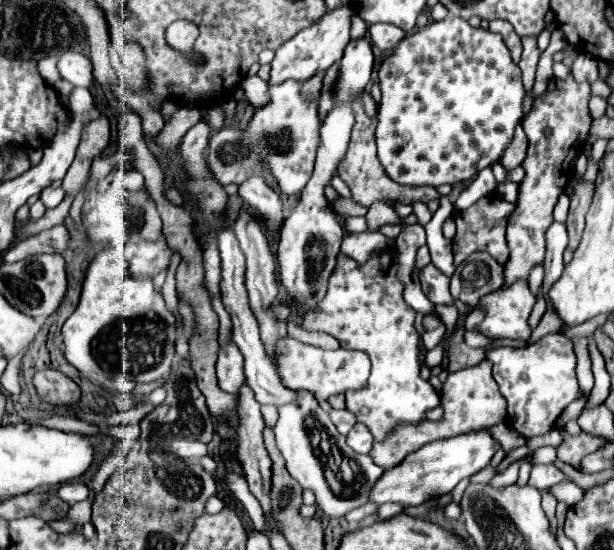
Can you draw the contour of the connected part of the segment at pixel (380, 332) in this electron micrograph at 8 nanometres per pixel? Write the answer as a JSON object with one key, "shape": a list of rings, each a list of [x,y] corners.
{"shape":[[[377,251],[359,269],[357,263],[341,255],[335,273],[329,279],[325,297],[303,319],[305,329],[319,329],[333,335],[343,349],[359,349],[371,359],[371,375],[363,389],[347,393],[347,409],[355,413],[357,421],[365,423],[375,441],[383,441],[397,425],[419,425],[425,421],[425,413],[439,405],[437,391],[419,377],[417,343],[419,333],[413,327],[415,311],[403,301],[403,285],[391,277],[395,259],[391,265],[383,265],[383,253]]]}

